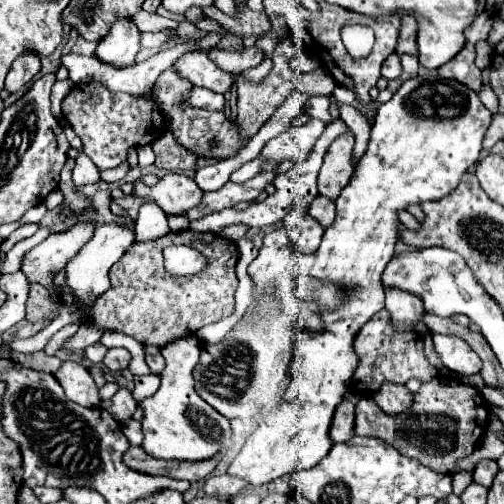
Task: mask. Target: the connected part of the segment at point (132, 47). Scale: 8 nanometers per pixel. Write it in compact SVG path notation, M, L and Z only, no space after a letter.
M121 19L111 27L109 35L99 41L95 53L111 67L123 69L135 63L137 51L139 51L139 29L131 19Z

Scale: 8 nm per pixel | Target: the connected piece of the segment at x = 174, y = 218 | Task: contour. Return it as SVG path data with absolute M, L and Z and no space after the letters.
M169 215L168 226L171 231L177 232L189 228L189 220L182 215Z

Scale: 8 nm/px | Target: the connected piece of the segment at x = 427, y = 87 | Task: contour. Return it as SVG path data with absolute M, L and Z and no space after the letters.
M417 75L417 77L411 77L411 79L407 79L407 81L397 89L397 93L395 93L387 103L381 103L381 105L379 105L377 115L375 115L375 123L371 125L371 137L369 137L369 143L367 143L367 151L365 151L365 155L359 159L359 163L357 163L357 167L355 167L355 175L351 177L349 185L341 191L341 195L339 195L337 201L335 201L335 203L337 203L337 217L335 217L335 221L325 229L323 241L321 241L321 245L319 245L319 249L317 249L317 259L315 259L315 263L313 263L313 267L311 267L311 275L313 275L313 277L319 277L319 279L331 281L331 283L335 283L335 285L341 285L341 287L347 291L345 305L343 305L341 309L335 309L335 311L321 311L321 319L323 319L325 327L323 327L319 333L313 333L313 335L311 335L311 333L299 333L299 335L295 337L295 341L293 341L293 355L295 355L295 357L293 357L293 367L291 367L291 383L287 385L287 391L285 391L285 395L283 395L283 401L279 403L277 409L273 409L267 417L263 417L263 419L259 421L255 433L247 439L247 443L245 443L243 449L241 449L241 453L239 453L239 455L235 457L235 461L229 465L229 471L227 471L227 473L229 473L231 477L243 479L243 481L247 481L251 487L261 487L261 485L271 483L271 481L275 481L275 479L279 479L279 477L283 477L283 475L287 475L287 473L295 473L295 471L301 471L301 469L309 469L309 467L317 465L317 461L321 461L321 459L329 453L329 449L331 449L331 445L333 445L331 439L329 439L331 417L333 417L335 407L341 403L343 395L349 391L349 387L351 387L351 377L353 377L353 371L355 371L355 367L357 367L357 357L355 357L355 351L353 351L353 339L355 339L357 331L365 325L365 321L369 321L377 311L381 311L381 309L385 307L385 291L383 291L383 285L381 285L381 273L383 273L385 265L389 263L389 257L393 257L393 253L395 253L395 243L397 243L399 233L401 233L401 227L403 227L401 221L399 221L399 211L407 209L407 205L421 205L421 203L425 203L425 201L435 201L435 199L441 199L441 197L445 197L447 193L451 193L451 191L457 187L457 183L461 181L463 173L465 173L471 165L477 163L479 153L481 153L481 141L483 141L483 135L485 135L489 123L491 123L491 111L479 101L479 97L477 97L475 91L471 91L469 87L465 87L465 85L459 83L459 81L441 79L439 75Z

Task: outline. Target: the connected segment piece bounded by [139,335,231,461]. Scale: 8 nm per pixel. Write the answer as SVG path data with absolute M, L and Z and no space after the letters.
M195 335L185 337L173 345L165 345L165 349L160 349L160 352L166 362L165 371L161 373L161 387L155 395L151 395L139 403L139 407L143 409L143 421L141 423L143 423L143 433L145 433L145 441L141 447L157 459L179 459L179 461L209 459L209 457L217 455L219 451L227 451L231 447L229 421L221 413L217 413L207 401L201 401L201 397L195 391L193 370L195 365L199 363L199 353L201 353L199 339Z

